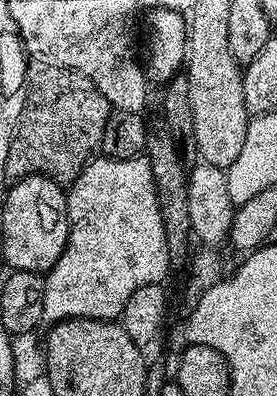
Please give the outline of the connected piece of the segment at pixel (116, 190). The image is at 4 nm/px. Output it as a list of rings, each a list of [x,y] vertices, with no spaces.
[[[143,155],[125,161],[97,156],[89,161],[82,175],[78,175],[76,182],[67,190],[66,196],[68,242],[54,267],[48,270],[44,277],[44,321],[116,321],[126,307],[126,299],[130,299],[130,295],[134,295],[138,287],[157,284],[156,273],[166,269],[168,249],[164,246],[163,232],[158,231],[156,188],[150,175],[150,163]]]

